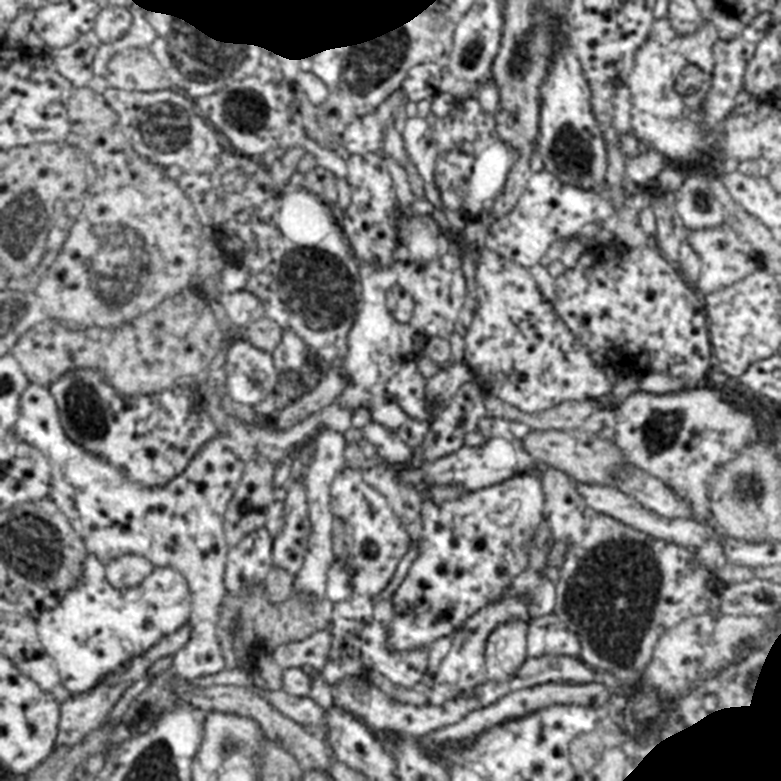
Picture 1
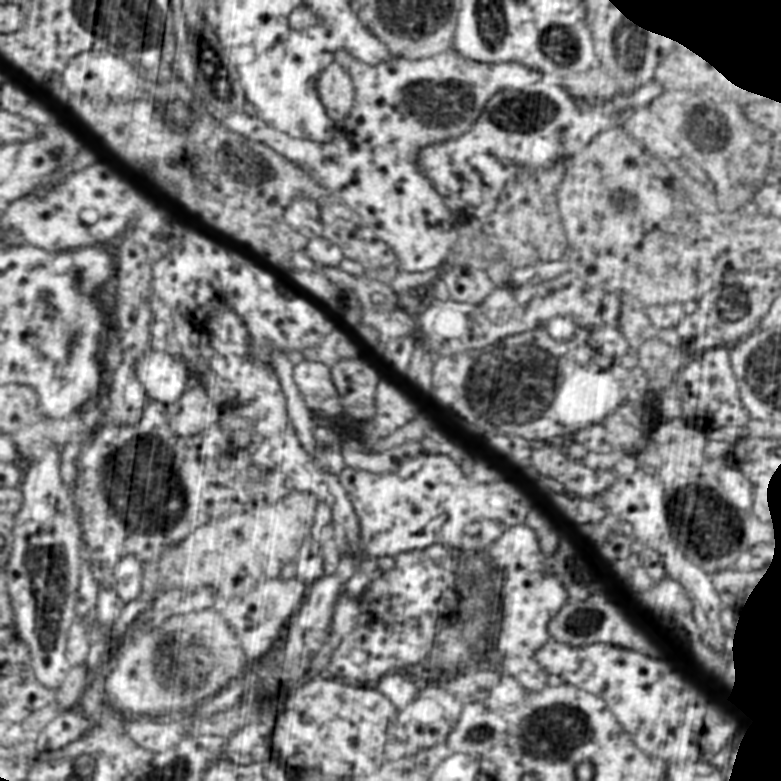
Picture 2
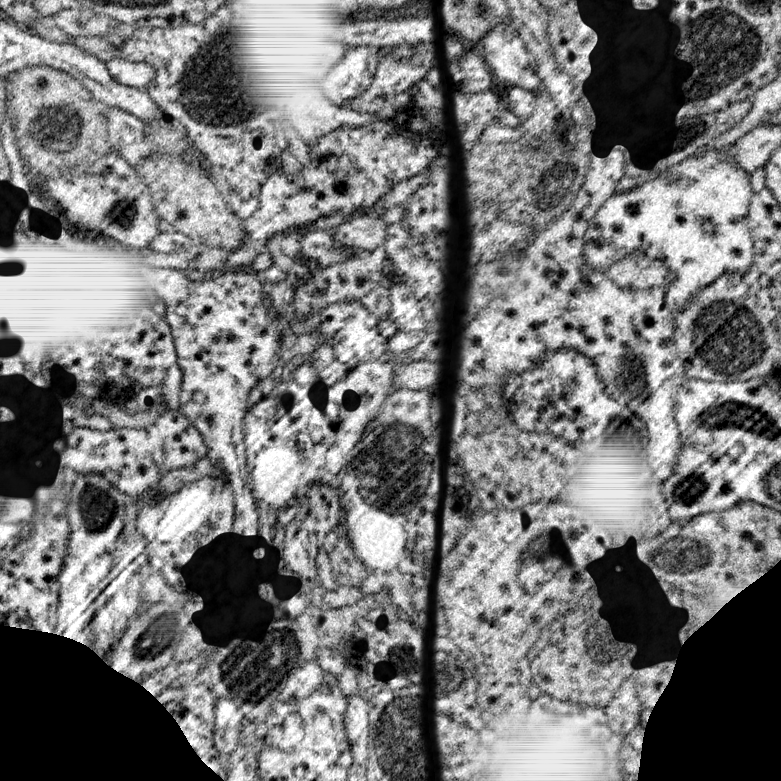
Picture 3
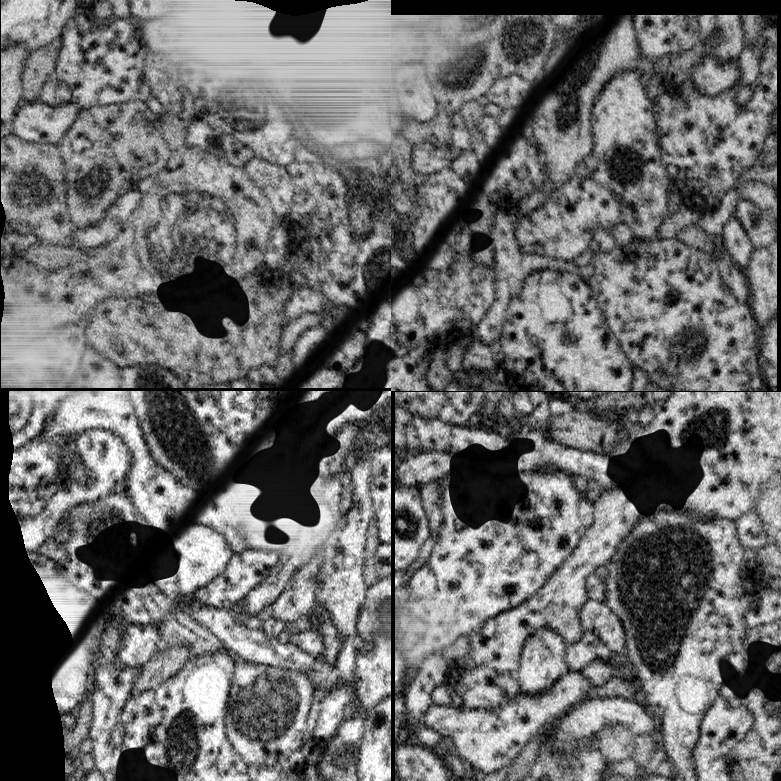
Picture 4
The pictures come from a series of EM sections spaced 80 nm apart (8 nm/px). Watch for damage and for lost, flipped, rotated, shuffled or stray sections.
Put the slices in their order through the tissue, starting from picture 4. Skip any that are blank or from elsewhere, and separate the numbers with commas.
4, 1, 3, 2

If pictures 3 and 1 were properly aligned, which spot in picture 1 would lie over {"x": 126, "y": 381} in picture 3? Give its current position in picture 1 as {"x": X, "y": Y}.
{"x": 592, "y": 274}

